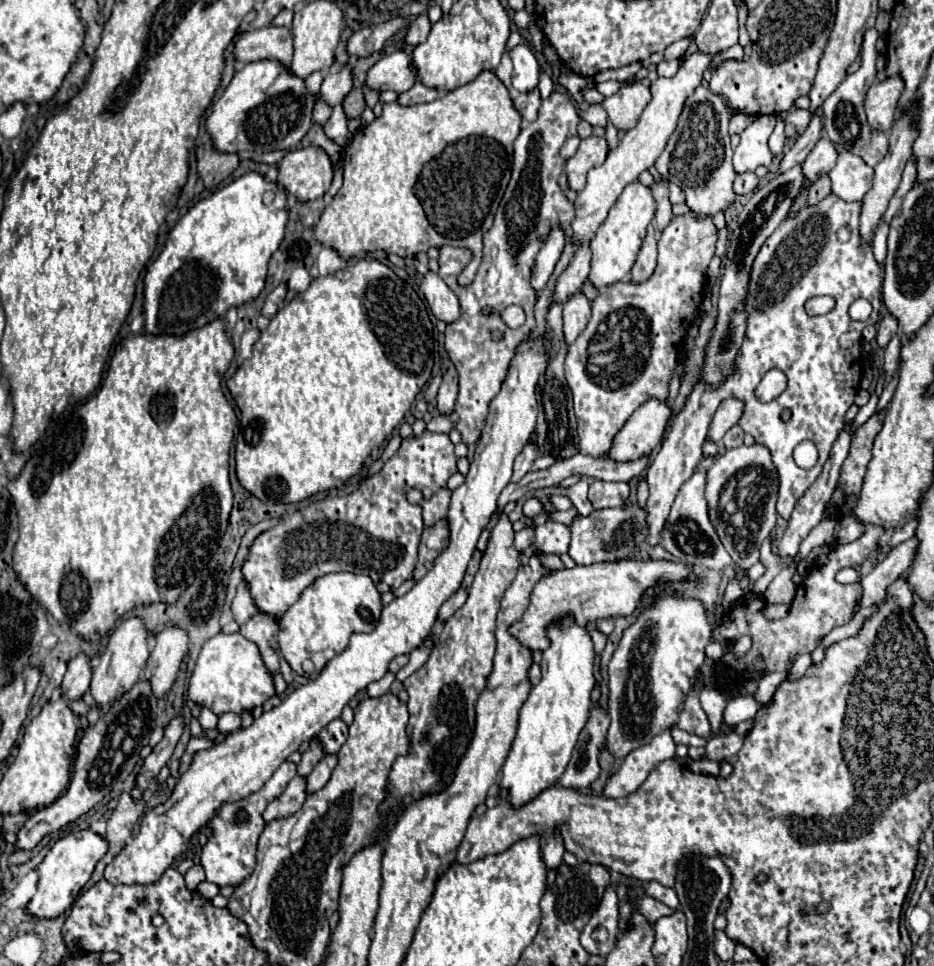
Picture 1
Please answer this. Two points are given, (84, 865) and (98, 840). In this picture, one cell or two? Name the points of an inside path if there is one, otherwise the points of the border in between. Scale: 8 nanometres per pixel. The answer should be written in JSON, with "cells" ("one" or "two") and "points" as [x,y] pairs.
{"cells":"one","points":[[84,849]]}

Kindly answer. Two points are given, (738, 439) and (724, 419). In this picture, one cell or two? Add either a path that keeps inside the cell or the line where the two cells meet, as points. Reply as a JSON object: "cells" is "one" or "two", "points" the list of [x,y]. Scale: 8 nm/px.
{"cells":"two","points":[[720,445],[722,437],[724,437],[724,435],[734,425],[738,424]]}

